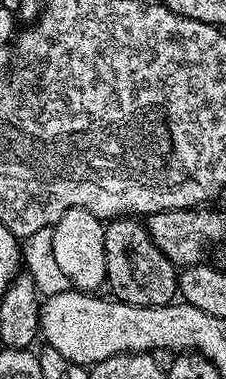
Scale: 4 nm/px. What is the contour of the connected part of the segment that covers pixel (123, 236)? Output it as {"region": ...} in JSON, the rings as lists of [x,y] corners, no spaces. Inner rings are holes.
{"region":[[[139,218],[113,219],[105,226],[106,287],[122,303],[139,307],[164,307],[178,295],[178,269],[154,245],[147,226]]]}

